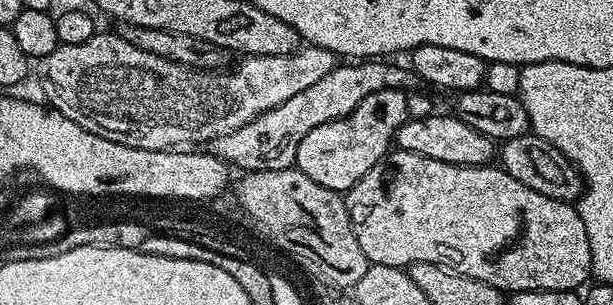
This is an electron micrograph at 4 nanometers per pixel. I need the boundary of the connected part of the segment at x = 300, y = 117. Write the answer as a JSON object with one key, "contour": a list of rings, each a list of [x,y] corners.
{"contour":[[[352,60],[347,64],[337,64],[333,70],[326,72],[326,76],[322,76],[322,80],[298,92],[298,96],[290,96],[286,104],[278,104],[278,108],[270,108],[254,120],[242,124],[242,128],[234,128],[234,132],[218,136],[210,143],[211,153],[227,162],[229,167],[236,169],[237,166],[240,172],[293,169],[298,144],[302,144],[302,136],[306,136],[306,132],[318,128],[318,124],[330,124],[354,112],[354,108],[358,108],[370,92],[382,92],[382,88],[408,88],[414,81],[412,70],[391,66],[388,62],[391,61]]]}

